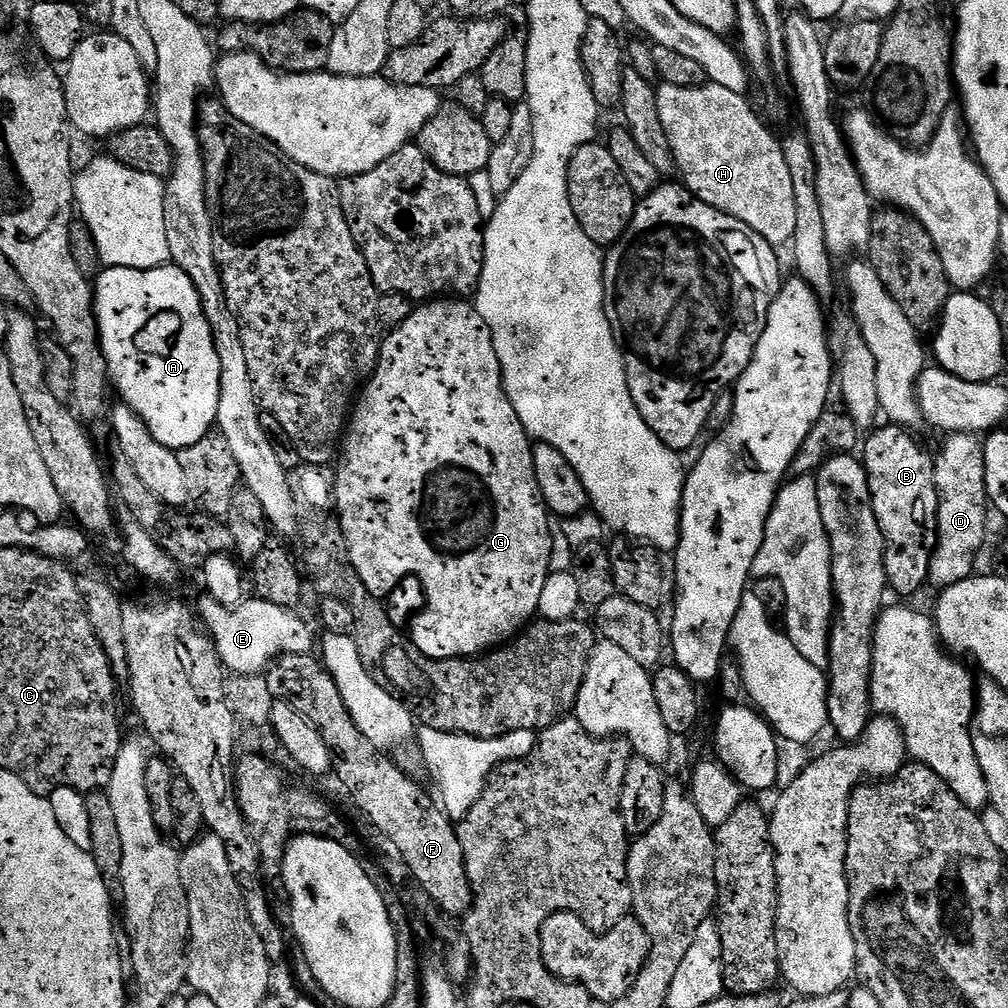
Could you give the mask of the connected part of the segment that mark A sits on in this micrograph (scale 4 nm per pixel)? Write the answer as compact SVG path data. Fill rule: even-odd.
M165 266L162 268L110 268L105 267L94 280L94 303L96 305L96 324L100 327L100 348L108 363L108 379L111 387L120 391L119 399L132 408L146 422L150 434L162 446L173 450L194 446L202 442L205 436L213 431L218 414L218 398L220 397L220 363L214 350L214 338L210 324L206 322L206 314L202 310L202 302L198 290L194 290L194 282L178 267Z

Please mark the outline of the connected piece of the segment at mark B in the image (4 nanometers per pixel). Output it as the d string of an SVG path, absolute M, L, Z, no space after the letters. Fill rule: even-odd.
M877 427L862 444L862 463L868 475L872 509L884 535L884 569L888 588L900 596L912 596L928 584L930 558L936 545L938 490L933 457L915 440L909 429Z

